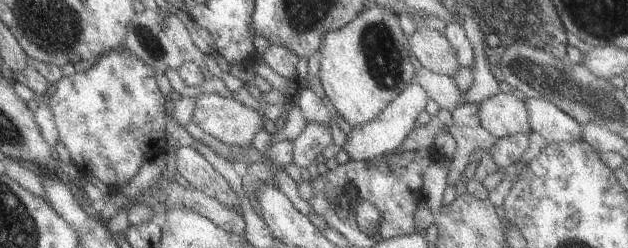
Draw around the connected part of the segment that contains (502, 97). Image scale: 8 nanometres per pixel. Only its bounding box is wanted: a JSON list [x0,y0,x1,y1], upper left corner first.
[479,92,532,139]

